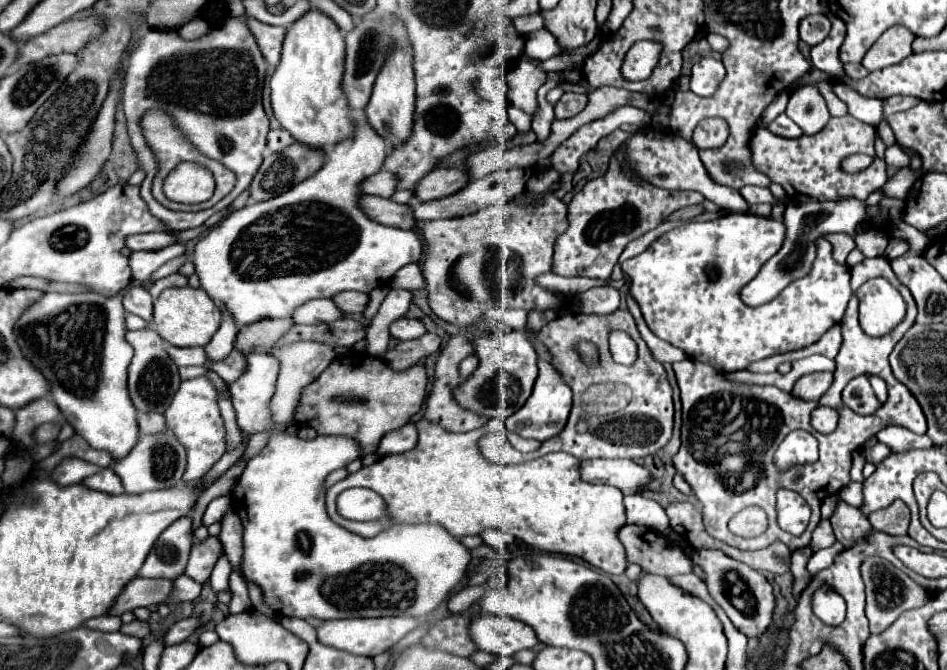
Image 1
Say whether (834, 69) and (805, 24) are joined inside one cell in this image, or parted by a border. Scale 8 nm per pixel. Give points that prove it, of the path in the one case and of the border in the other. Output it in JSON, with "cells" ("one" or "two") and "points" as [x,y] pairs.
{"cells":"two","points":[[808,47],[818,45],[818,43],[821,43],[828,37],[831,31],[831,21],[826,13]]}

